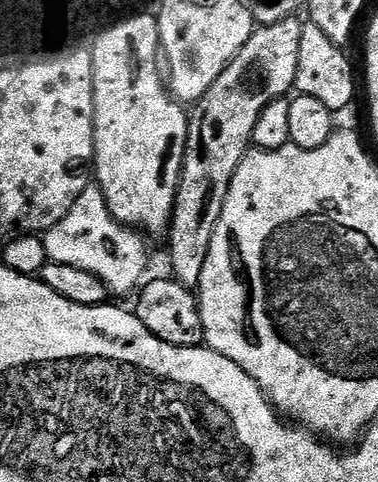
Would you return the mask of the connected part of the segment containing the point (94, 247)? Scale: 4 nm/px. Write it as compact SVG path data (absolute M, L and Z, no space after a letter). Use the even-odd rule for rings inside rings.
M90 183L84 191L80 191L80 199L72 203L72 211L68 211L68 215L64 215L56 227L45 233L42 242L50 261L64 263L68 267L80 267L80 271L96 275L96 279L104 282L111 294L133 294L147 276L146 245L141 237L139 232L121 225L110 214L102 188L97 183Z

